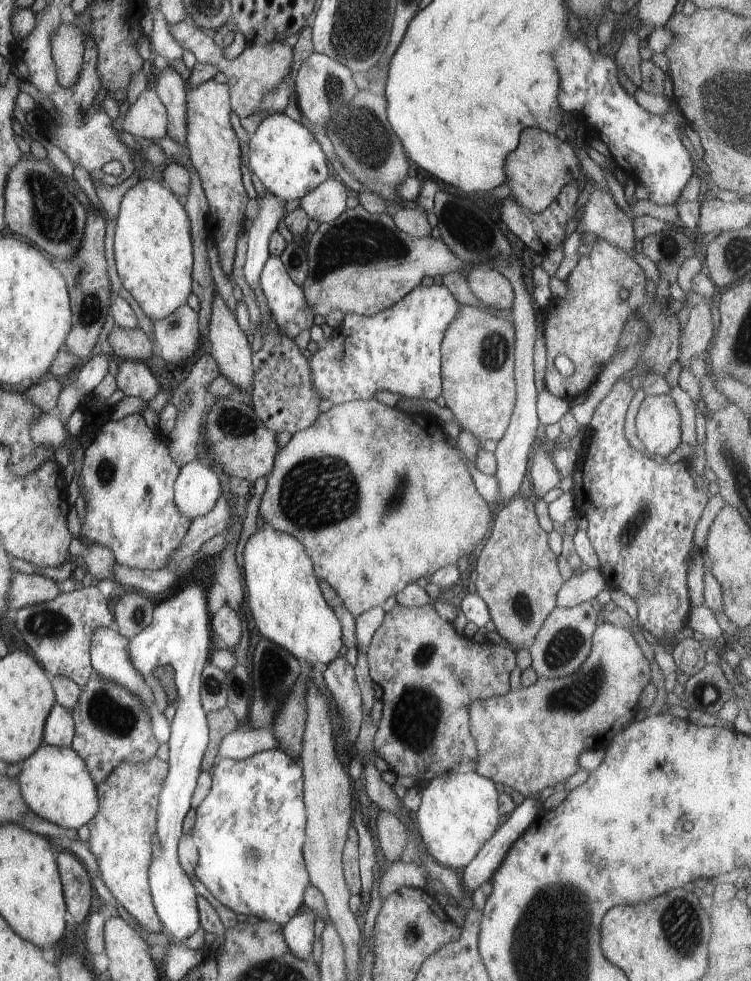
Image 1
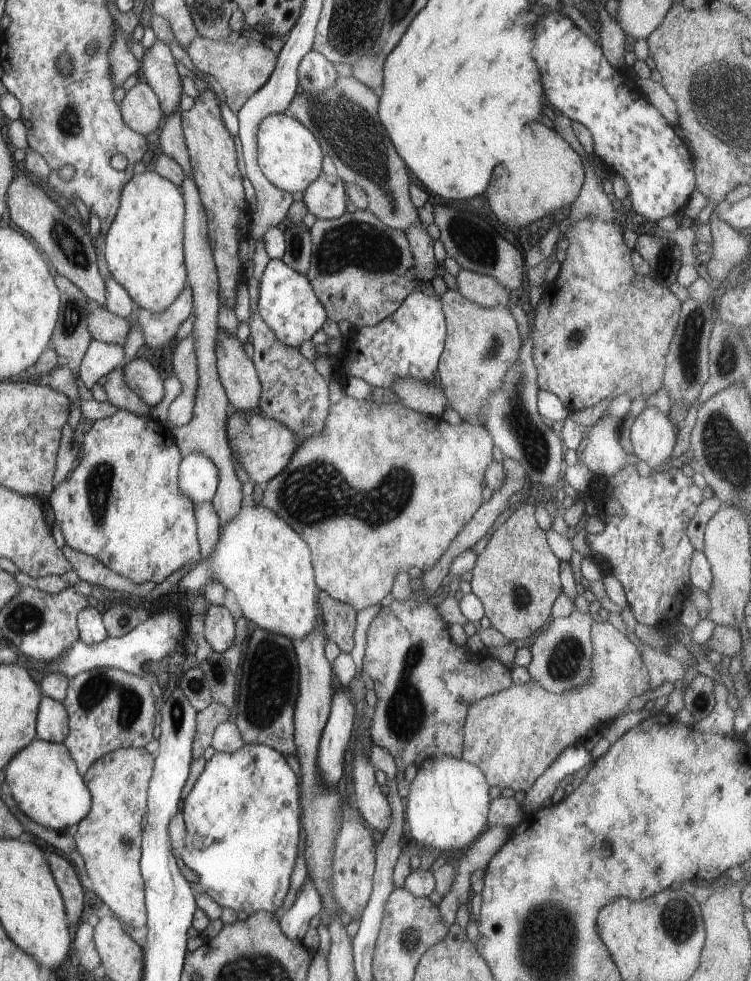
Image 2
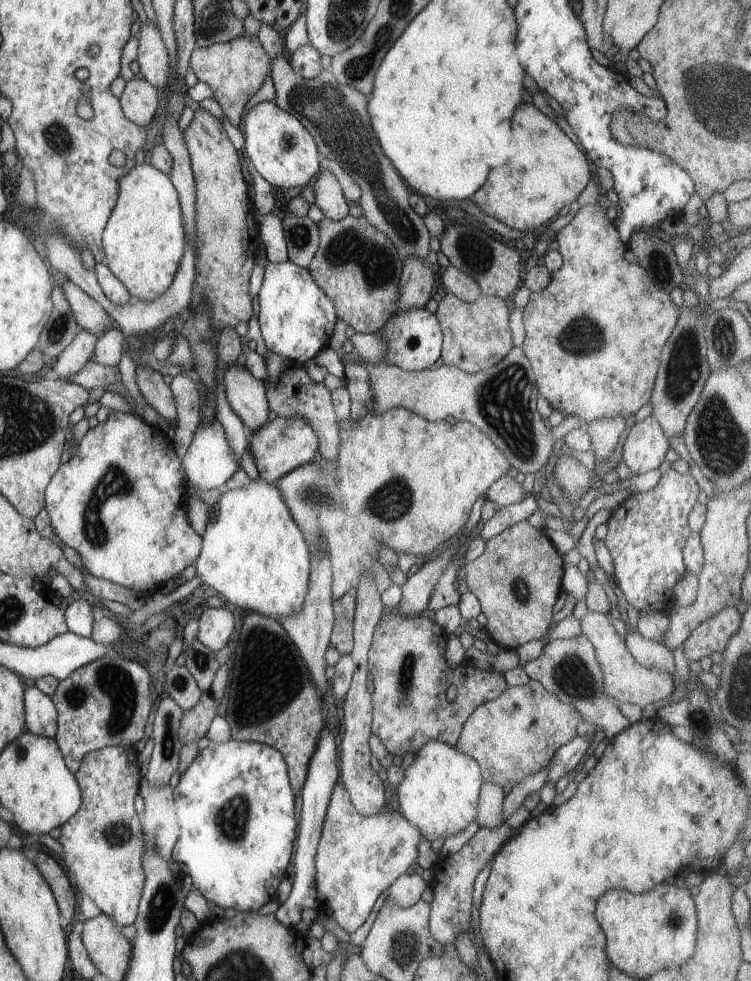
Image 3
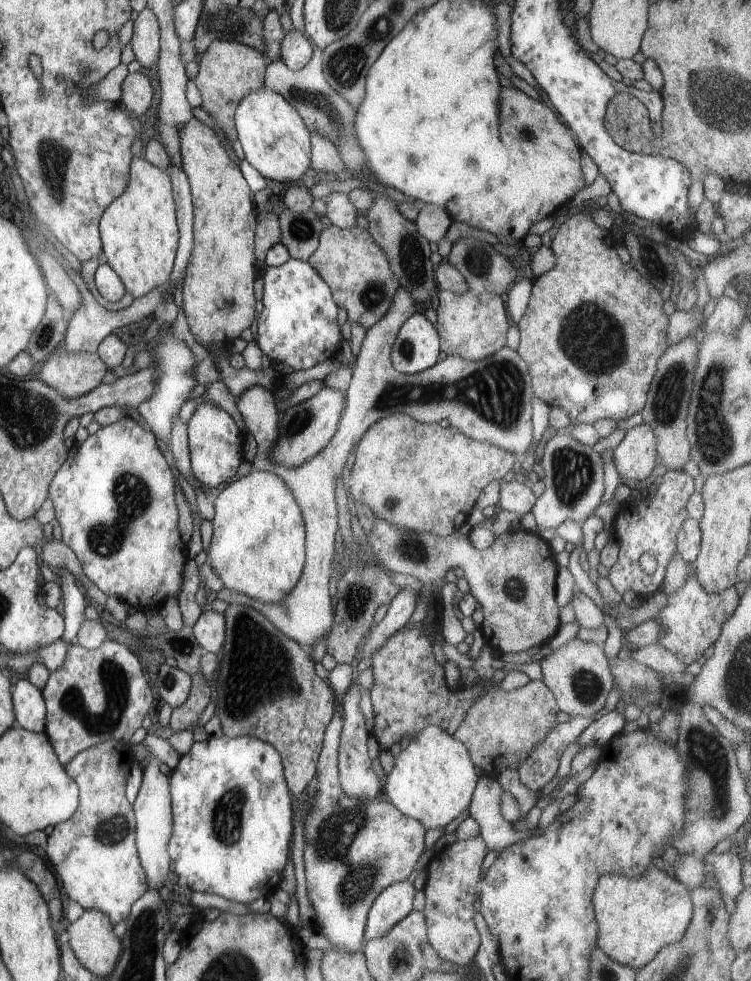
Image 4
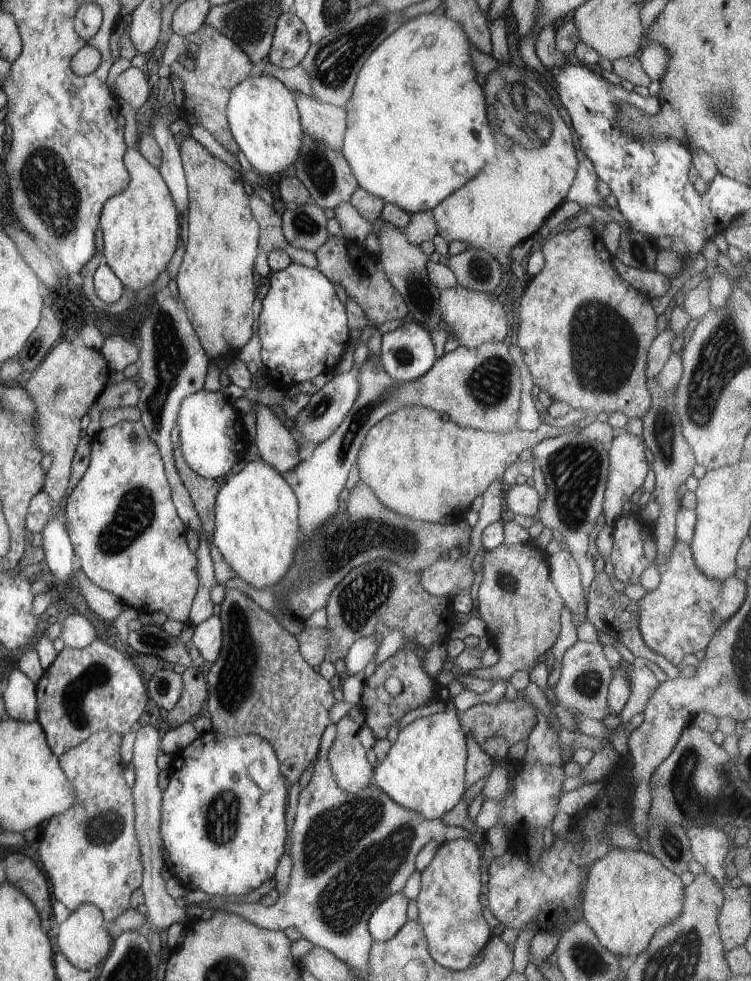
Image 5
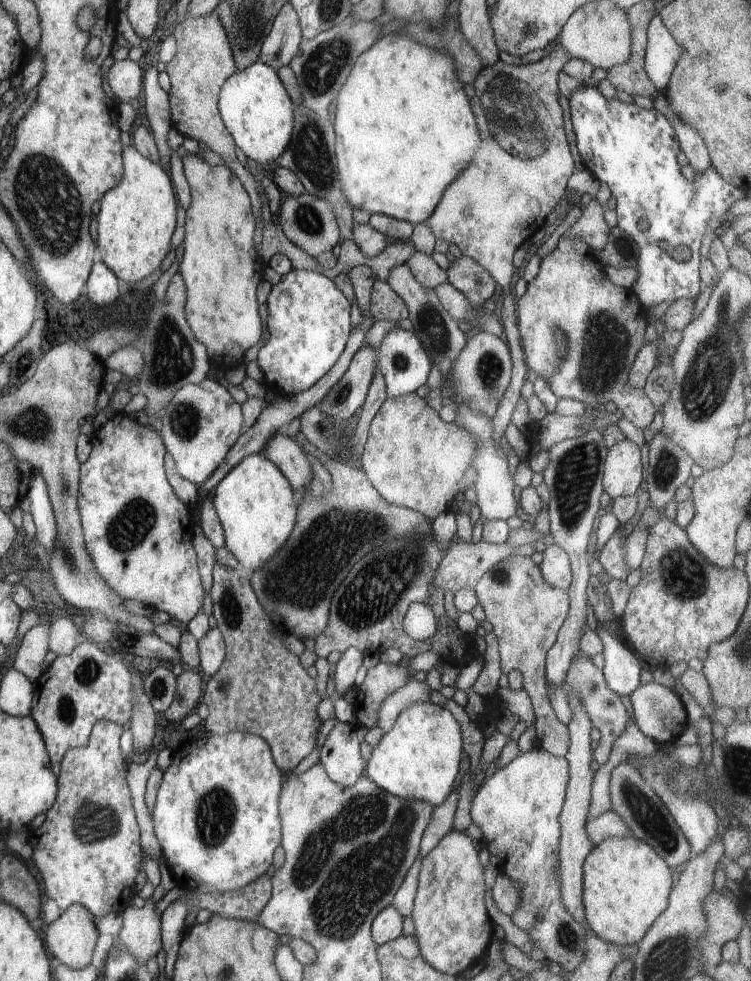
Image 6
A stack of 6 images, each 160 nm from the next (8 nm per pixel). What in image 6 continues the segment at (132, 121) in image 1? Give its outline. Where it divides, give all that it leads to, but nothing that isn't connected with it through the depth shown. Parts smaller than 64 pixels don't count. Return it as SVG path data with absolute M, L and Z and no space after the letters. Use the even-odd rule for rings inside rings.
M129 59L113 61L106 75L111 92L120 103L137 98L142 88L143 73L142 68Z

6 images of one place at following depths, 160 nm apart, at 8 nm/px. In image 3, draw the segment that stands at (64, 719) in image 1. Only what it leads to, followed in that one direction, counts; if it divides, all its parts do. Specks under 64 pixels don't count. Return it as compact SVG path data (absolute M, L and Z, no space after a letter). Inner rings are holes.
M34 686L24 690L22 699L25 730L40 737L54 738L57 711L50 697Z

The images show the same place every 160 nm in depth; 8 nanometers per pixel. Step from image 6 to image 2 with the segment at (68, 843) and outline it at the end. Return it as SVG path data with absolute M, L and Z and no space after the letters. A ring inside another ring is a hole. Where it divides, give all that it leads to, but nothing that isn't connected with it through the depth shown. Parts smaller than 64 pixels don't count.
M144 748L115 749L98 758L85 771L82 779L91 795L89 812L77 823L77 832L72 836L76 851L84 860L85 872L91 880L92 890L107 910L111 911L119 922L131 927L146 926L146 908L144 905L144 882L138 865L140 859L141 818L146 813L146 792L154 767L155 754Z

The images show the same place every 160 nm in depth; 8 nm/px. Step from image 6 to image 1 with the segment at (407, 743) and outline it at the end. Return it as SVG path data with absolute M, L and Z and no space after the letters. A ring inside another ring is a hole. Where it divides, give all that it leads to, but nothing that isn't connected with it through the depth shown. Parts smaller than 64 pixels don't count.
M476 772L443 773L427 779L420 790L418 809L411 814L423 850L440 865L461 870L502 822L495 783Z

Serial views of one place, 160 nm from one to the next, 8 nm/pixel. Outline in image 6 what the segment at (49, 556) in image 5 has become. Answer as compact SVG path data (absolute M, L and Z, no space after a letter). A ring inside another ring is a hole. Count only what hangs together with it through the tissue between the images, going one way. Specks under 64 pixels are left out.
M33 469L28 474L28 489L25 497L30 502L29 513L36 528L36 540L50 553L55 547L57 534L53 509L42 476Z

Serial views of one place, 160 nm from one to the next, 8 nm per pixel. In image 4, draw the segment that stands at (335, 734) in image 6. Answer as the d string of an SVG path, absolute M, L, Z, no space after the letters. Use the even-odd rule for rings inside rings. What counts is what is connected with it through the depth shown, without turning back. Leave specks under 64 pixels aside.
M357 683L350 685L342 696L342 729L337 749L338 777L341 790L348 796L359 800L373 800L381 792L381 782L371 769L371 759L367 755L367 738L369 731L365 729L365 719L359 709L360 688Z

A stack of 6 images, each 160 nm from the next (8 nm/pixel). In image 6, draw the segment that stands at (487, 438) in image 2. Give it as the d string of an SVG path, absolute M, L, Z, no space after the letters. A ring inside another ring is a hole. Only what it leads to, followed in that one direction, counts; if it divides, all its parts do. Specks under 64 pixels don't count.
M415 391L385 397L383 404L374 414L361 455L361 467L369 479L370 485L389 504L405 507L434 519L439 513L447 512L455 494L465 488L472 488L476 479L472 458L478 448L476 438L455 420L450 423L439 419L437 411L429 407Z

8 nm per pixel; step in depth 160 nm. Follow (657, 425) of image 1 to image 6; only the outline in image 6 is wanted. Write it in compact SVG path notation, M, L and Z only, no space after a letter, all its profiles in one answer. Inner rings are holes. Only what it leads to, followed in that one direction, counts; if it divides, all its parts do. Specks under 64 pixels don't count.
M623 438L606 452L602 489L612 499L629 496L643 486L641 471L639 447Z

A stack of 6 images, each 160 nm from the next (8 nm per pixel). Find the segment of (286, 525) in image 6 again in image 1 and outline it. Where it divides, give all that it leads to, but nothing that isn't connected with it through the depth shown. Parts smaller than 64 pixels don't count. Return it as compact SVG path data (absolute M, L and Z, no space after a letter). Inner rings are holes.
M264 524L245 542L241 572L244 601L247 602L249 608L247 610L251 612L258 636L274 642L275 645L290 652L297 660L305 660L309 664L315 662L329 664L339 654L342 644L339 619L325 602L317 578L313 574L311 559L295 537Z

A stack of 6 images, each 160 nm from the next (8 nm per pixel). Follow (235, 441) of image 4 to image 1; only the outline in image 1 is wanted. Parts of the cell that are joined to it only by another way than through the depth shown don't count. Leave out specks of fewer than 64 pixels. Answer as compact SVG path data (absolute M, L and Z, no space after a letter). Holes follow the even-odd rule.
M194 459L178 470L174 480L174 505L190 521L209 513L221 493L218 474L207 462Z

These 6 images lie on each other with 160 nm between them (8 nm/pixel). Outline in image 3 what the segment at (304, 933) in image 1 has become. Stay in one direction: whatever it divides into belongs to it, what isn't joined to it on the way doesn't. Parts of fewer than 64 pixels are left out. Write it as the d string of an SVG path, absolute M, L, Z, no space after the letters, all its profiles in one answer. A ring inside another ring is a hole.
M323 725L318 734L315 750L309 759L305 780L301 787L302 805L300 816L297 818L299 824L296 830L295 852L293 852L293 868L295 873L292 875L294 881L287 899L283 904L279 904L279 908L274 913L276 919L286 927L295 926L301 918L301 911L303 909L314 908L317 910L318 908L314 881L314 856L320 832L322 831L326 808L328 807L333 787L338 782L337 777L340 776L339 772L337 772L337 764L335 764L337 756L335 755L335 740L333 737L333 730L329 725Z

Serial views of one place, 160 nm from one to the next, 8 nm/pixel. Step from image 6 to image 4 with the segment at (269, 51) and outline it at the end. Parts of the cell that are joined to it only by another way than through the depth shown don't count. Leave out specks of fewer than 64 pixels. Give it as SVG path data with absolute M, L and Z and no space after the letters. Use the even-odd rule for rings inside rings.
M299 31L287 32L280 42L280 59L290 71L303 68L311 58L313 44Z

